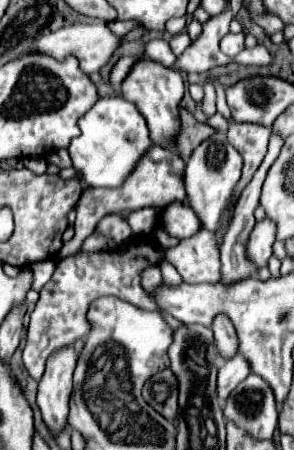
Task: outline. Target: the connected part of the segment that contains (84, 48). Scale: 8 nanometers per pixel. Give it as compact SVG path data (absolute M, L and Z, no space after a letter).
M75 23L71 27L63 27L55 33L41 37L27 51L43 51L43 53L49 53L53 57L59 57L59 61L65 59L67 53L73 53L79 59L81 69L85 73L93 73L93 71L99 71L113 57L113 53L119 49L121 43L123 43L123 37L115 35L105 23L91 23L91 25L89 23Z

